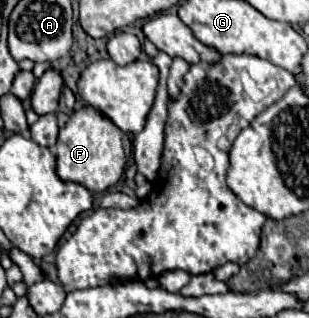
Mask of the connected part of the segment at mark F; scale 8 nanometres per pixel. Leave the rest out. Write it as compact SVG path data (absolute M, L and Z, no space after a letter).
M82 107L74 111L68 123L60 129L56 143L56 173L62 181L80 183L92 193L104 193L108 187L116 185L124 175L128 155L122 145L124 133L102 113L92 107Z

